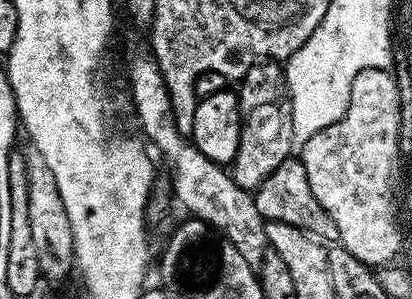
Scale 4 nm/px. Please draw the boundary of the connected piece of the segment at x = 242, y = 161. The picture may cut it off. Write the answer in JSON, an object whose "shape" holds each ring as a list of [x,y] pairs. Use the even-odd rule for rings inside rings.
{"shape":[[[276,61],[255,63],[238,83],[240,96],[240,140],[238,153],[230,164],[230,174],[238,186],[255,192],[282,161],[294,151],[292,145],[292,98],[288,96],[288,76]]]}

